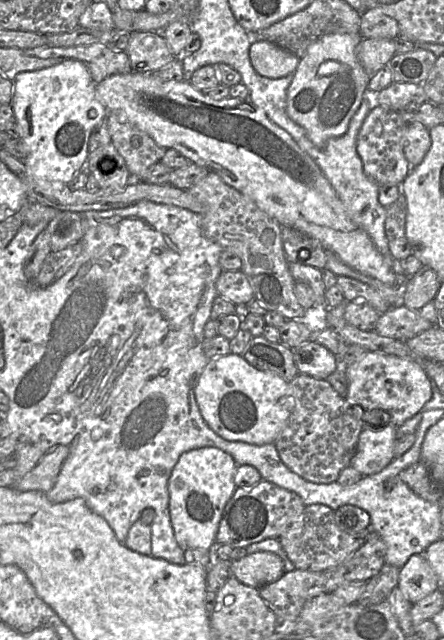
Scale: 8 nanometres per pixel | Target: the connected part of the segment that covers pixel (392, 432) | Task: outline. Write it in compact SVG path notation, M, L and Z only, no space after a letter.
M394 424L365 427L359 435L356 452L349 466L364 477L383 470L395 458L397 431L398 426Z

